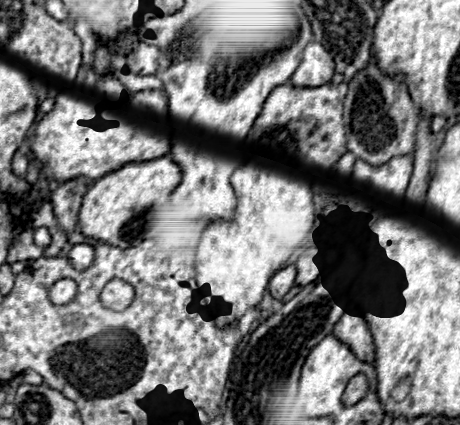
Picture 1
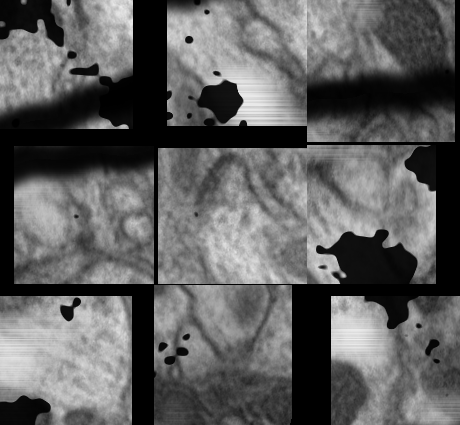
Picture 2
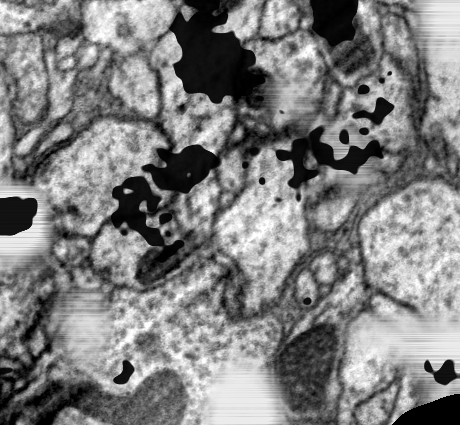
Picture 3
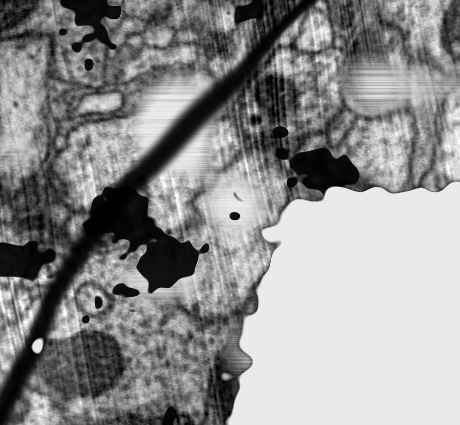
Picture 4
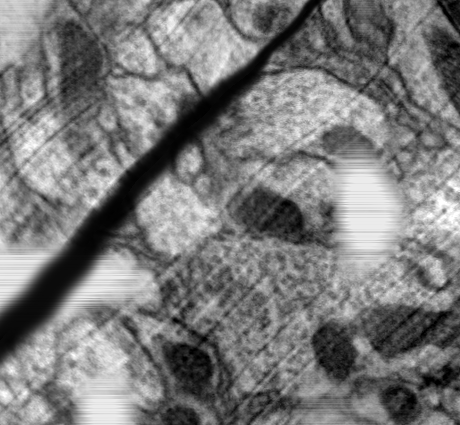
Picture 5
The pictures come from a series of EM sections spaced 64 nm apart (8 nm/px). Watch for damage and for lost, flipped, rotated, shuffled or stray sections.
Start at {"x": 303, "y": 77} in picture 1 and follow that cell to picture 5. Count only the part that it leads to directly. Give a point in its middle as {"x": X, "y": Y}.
{"x": 131, "y": 50}

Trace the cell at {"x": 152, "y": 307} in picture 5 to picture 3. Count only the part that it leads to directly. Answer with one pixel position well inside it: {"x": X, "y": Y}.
{"x": 306, "y": 289}

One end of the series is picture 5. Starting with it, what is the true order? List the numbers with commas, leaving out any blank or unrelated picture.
5, 2, 3, 4, 1

